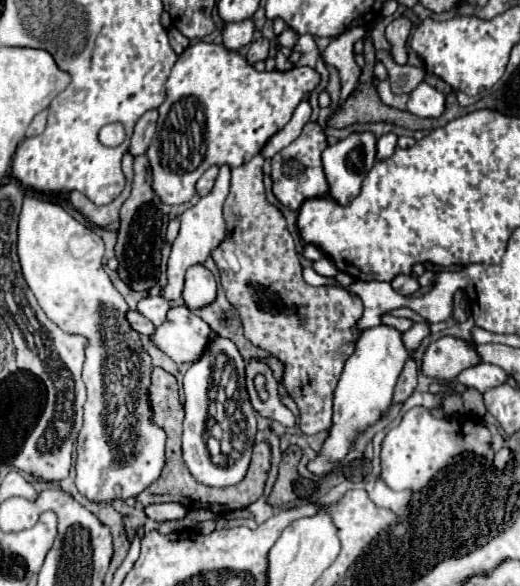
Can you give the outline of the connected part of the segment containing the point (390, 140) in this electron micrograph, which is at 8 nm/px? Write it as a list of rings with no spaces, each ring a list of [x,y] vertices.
[[[387,133],[387,135],[379,137],[379,141],[377,141],[377,159],[391,157],[395,147],[397,147],[397,135],[395,133]]]

